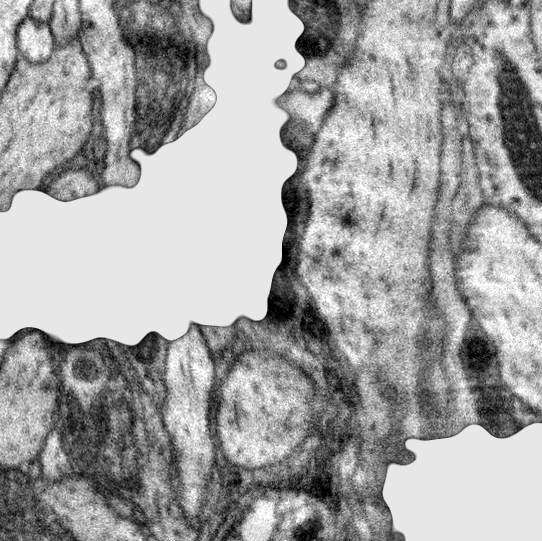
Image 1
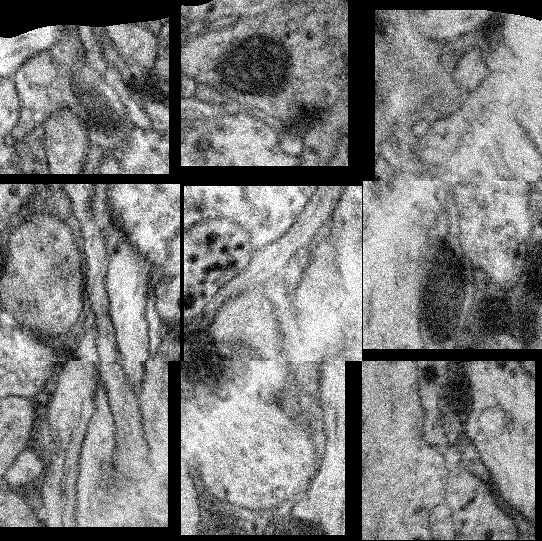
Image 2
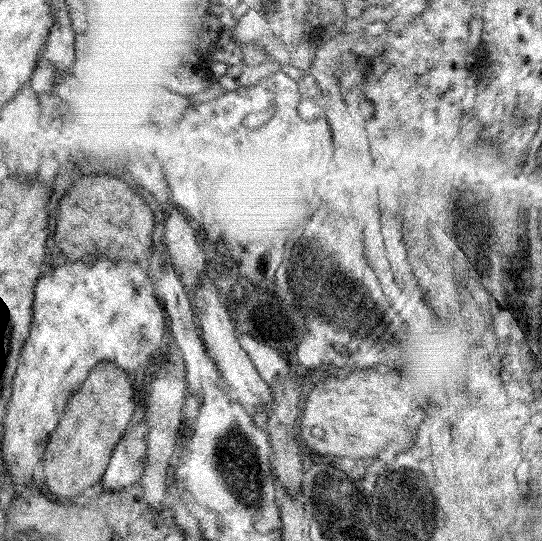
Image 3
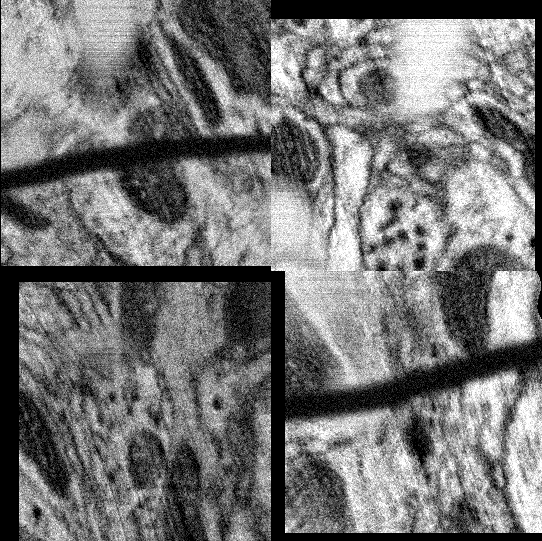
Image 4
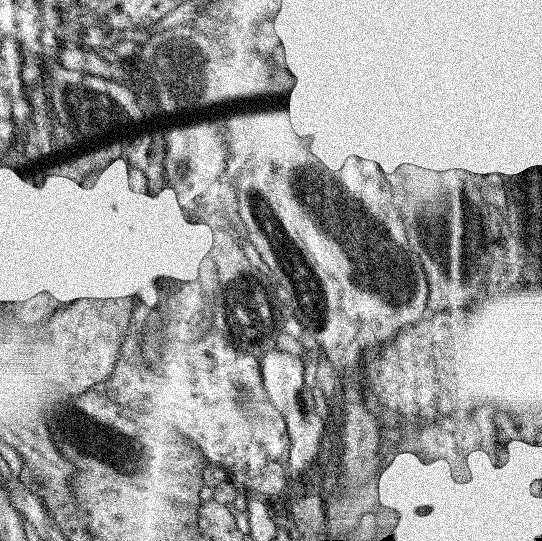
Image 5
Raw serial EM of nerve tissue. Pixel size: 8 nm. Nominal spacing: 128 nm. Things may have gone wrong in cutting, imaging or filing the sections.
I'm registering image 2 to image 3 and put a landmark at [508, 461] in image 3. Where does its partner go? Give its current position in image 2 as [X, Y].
[427, 503]

